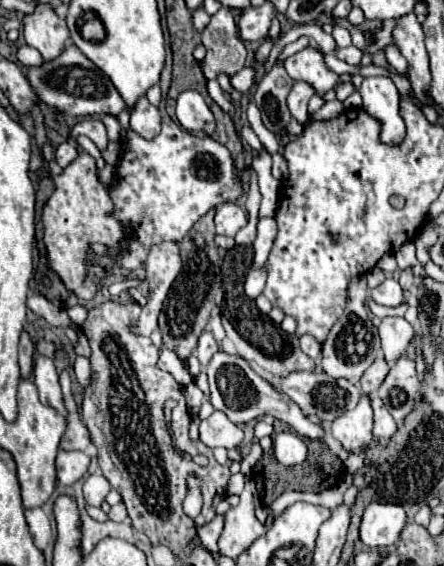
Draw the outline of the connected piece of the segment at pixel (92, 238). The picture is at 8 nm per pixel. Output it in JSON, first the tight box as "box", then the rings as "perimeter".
{"box":[37,152,123,300],"perimeter":[[[81,152],[61,174],[49,174],[47,168],[41,168],[37,176],[51,176],[55,182],[55,192],[43,208],[43,242],[49,268],[79,300],[91,300],[101,290],[101,282],[111,274],[109,268],[91,262],[91,244],[105,242],[117,246],[123,240],[123,228],[111,216],[111,196],[99,182],[95,160],[87,152]]]}

